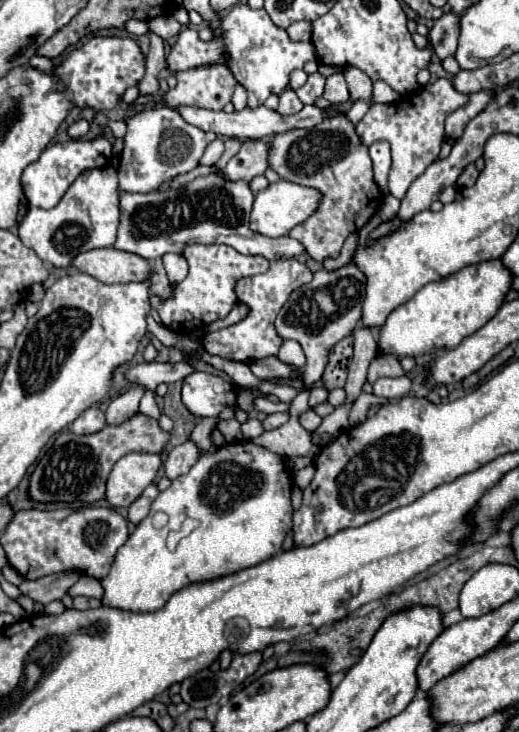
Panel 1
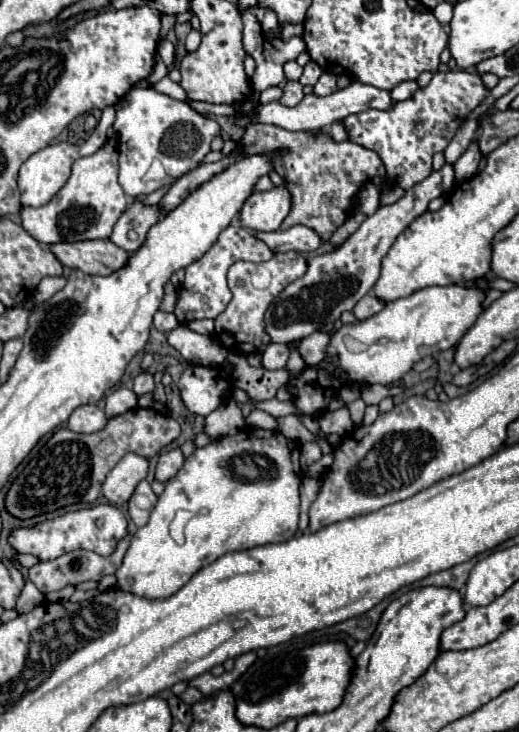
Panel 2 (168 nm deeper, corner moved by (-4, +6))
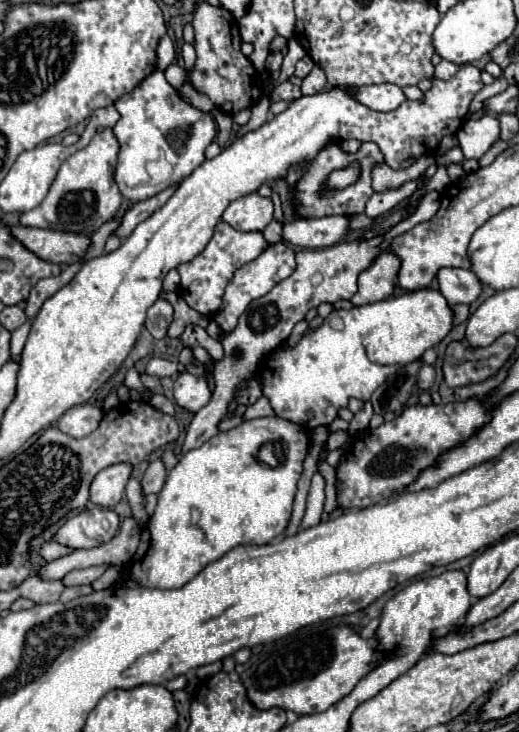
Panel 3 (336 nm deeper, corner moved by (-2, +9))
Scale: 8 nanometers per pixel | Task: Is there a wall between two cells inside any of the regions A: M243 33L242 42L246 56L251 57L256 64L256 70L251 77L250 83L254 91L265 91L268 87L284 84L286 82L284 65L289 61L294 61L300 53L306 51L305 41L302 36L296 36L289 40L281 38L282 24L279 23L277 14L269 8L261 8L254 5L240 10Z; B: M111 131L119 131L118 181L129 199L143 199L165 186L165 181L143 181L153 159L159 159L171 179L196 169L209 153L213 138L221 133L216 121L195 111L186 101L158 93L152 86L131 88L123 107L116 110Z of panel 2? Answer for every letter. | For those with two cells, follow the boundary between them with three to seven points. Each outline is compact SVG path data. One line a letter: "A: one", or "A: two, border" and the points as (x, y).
A: one
B: one

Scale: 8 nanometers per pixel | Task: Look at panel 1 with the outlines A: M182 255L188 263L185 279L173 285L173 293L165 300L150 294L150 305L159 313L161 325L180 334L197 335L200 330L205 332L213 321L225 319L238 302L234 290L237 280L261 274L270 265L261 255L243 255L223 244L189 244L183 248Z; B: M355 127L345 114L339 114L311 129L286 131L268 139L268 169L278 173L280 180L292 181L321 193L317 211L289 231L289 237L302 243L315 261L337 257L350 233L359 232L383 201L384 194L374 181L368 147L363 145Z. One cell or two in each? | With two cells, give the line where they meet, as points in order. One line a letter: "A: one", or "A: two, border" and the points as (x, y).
A: one
B: one

